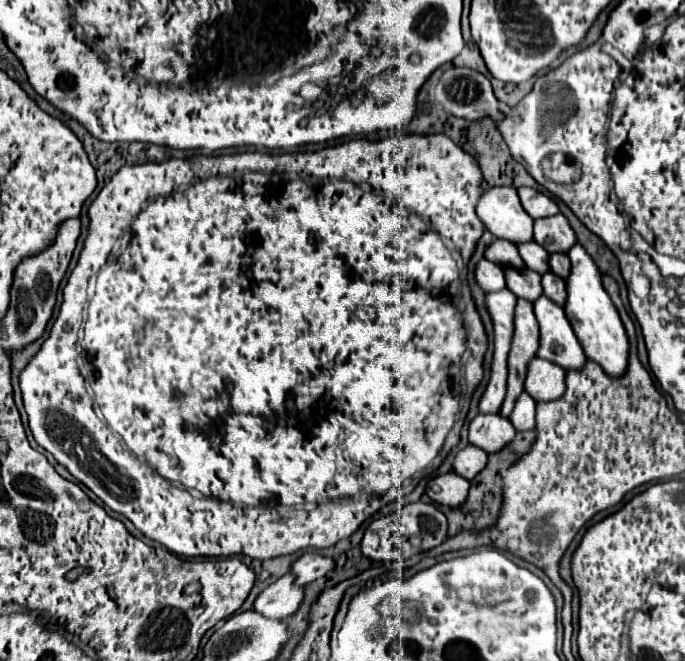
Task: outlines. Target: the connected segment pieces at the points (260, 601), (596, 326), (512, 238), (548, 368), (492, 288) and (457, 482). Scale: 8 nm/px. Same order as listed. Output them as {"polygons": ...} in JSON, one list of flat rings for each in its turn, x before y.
{"polygons":[[[287,574,267,586,255,600,253,608,267,618,287,618,297,614,305,596,305,588,295,584,295,576]],[[575,244,569,250,569,258,571,258,571,274,567,278,569,296,567,296,567,304,565,304,565,314,573,326,575,336,579,338,579,344,585,350,585,356,591,362,599,364,605,370,605,374,609,374,611,378,619,378,627,372,629,350,631,350,631,342,627,338,623,322,621,322,613,302,609,300,607,292,603,290,601,272,597,270,591,256,583,250,583,246]],[[499,186,483,192,477,204,477,216,495,238,503,238,513,244,533,240,533,220,523,210,515,188]],[[533,358,525,380,525,392,535,402,559,400,565,394,565,376,567,372,561,366,555,366,553,362,541,358]],[[485,258,477,264,475,278,477,278,479,286,481,286,485,292,497,292,497,290,503,290,503,288,507,286,507,284,505,284,503,268,501,268,501,266,495,266,493,262,487,262]],[[455,472,441,474,427,484,427,496,433,502,449,508,463,506,463,502,467,500,467,492,469,492,469,480,461,478]]]}

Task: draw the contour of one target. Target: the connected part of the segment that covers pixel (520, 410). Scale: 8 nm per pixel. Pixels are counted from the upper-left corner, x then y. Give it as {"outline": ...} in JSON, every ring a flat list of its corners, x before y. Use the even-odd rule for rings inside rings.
{"outline":[[519,396,515,410,509,418,519,432,535,430,535,404,529,404,529,396]]}

